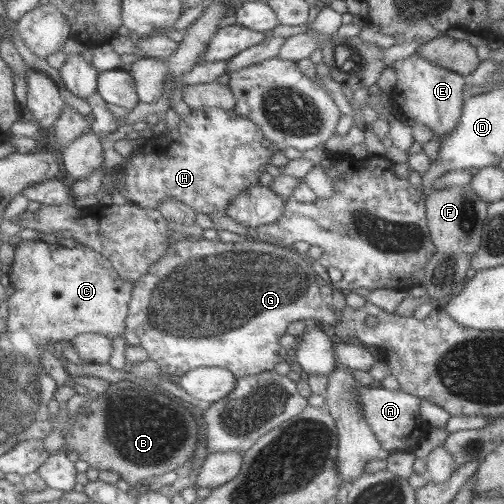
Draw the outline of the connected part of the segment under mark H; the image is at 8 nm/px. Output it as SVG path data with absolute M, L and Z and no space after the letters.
M202 108L201 110L191 110L191 113L185 118L179 118L177 120L177 128L167 130L156 138L149 138L147 141L135 151L135 155L128 158L130 162L126 166L126 177L122 180L123 183L118 184L118 192L125 196L127 202L131 202L133 205L139 205L141 208L159 208L160 204L164 202L166 198L181 199L181 202L186 202L189 206L192 206L197 212L201 212L206 215L211 213L221 213L227 215L226 210L229 205L239 196L240 192L247 190L250 186L259 184L259 176L267 170L267 164L271 160L271 155L279 151L277 145L271 143L266 136L260 130L259 125L255 124L250 118L239 116L236 111L229 112L221 108Z

